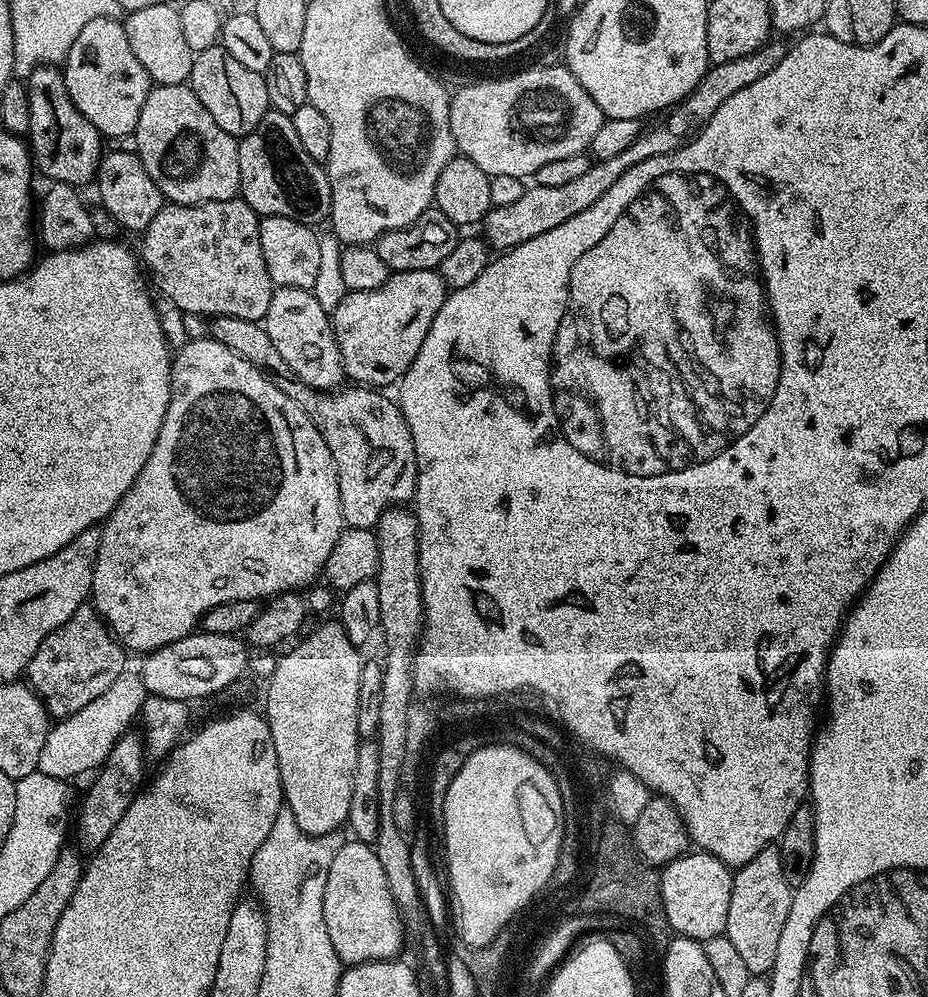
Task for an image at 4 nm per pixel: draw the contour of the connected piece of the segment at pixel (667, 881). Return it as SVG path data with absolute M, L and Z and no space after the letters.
M696 854L679 856L674 862L663 865L660 875L661 900L665 904L666 918L677 937L705 941L724 935L726 918L730 914L730 890L733 869L716 856Z

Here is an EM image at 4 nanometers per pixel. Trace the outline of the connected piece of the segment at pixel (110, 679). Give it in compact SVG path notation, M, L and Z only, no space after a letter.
M85 606L72 615L58 630L46 634L42 646L34 654L26 669L27 683L48 707L49 717L57 721L78 714L82 706L94 702L98 694L110 690L126 670L126 649L108 631L95 607Z

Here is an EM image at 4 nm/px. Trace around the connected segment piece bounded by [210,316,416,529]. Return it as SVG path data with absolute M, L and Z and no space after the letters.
M217 316L210 324L211 339L230 346L234 354L246 358L266 374L286 398L294 401L314 422L334 458L338 474L340 505L345 525L375 529L386 508L404 506L416 494L416 455L410 426L399 403L383 391L367 386L341 386L335 390L311 388L286 365L263 325L246 318Z

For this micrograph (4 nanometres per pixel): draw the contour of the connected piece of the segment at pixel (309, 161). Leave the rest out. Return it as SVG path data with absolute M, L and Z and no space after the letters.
M270 110L239 145L240 196L261 217L294 218L309 226L320 226L331 217L332 195L325 165L306 154L289 113Z

